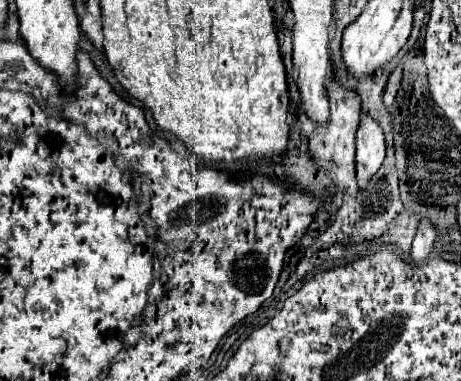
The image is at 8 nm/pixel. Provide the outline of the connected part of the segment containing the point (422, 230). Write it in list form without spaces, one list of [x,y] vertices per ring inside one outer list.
[[[421,220],[419,228],[417,228],[417,234],[415,234],[415,240],[413,240],[413,246],[411,246],[411,258],[417,264],[427,260],[429,254],[431,254],[433,242],[435,242],[435,228],[433,228],[433,224],[429,224],[429,220]]]

